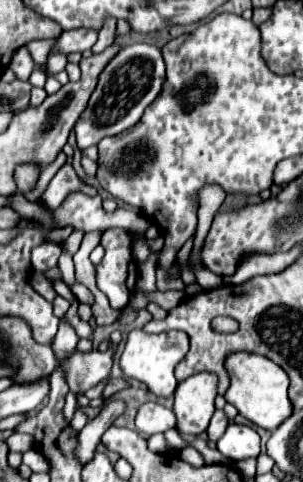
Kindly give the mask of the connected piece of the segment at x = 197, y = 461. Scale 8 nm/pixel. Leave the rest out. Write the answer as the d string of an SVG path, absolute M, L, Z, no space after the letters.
M193 446L183 448L181 454L179 454L179 458L185 460L187 464L191 464L191 466L203 466L203 464L205 464L205 462L203 462L203 456L201 456Z

